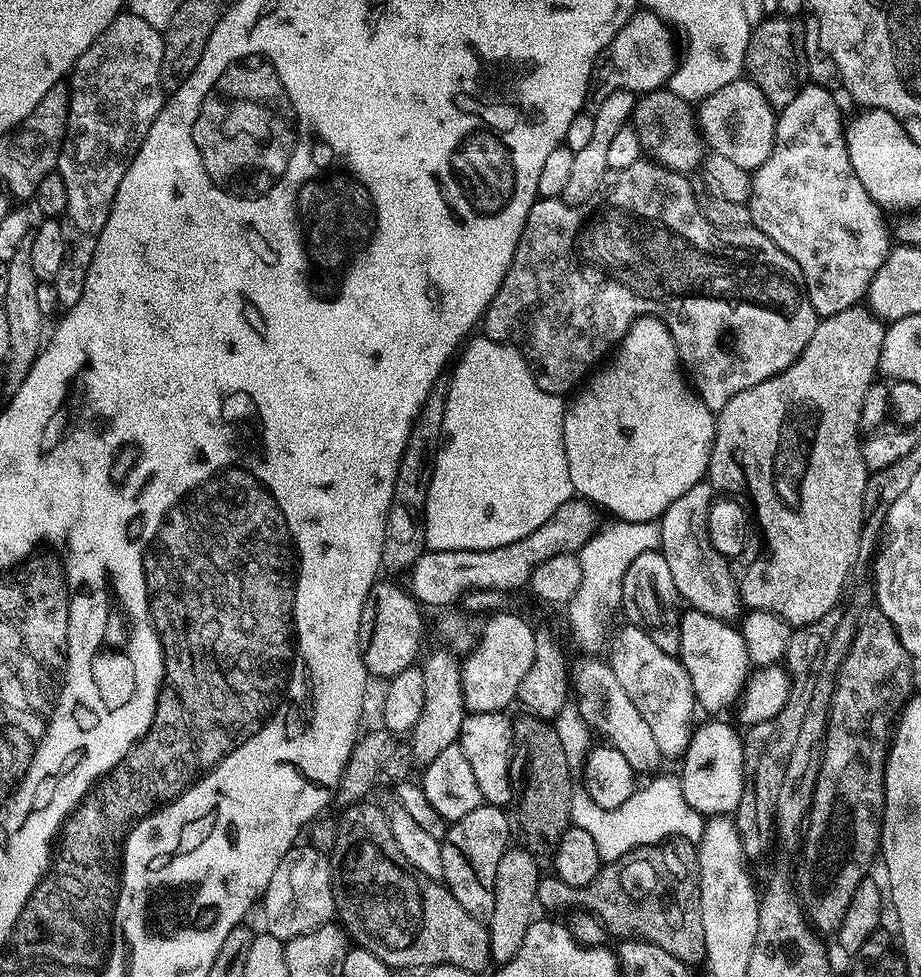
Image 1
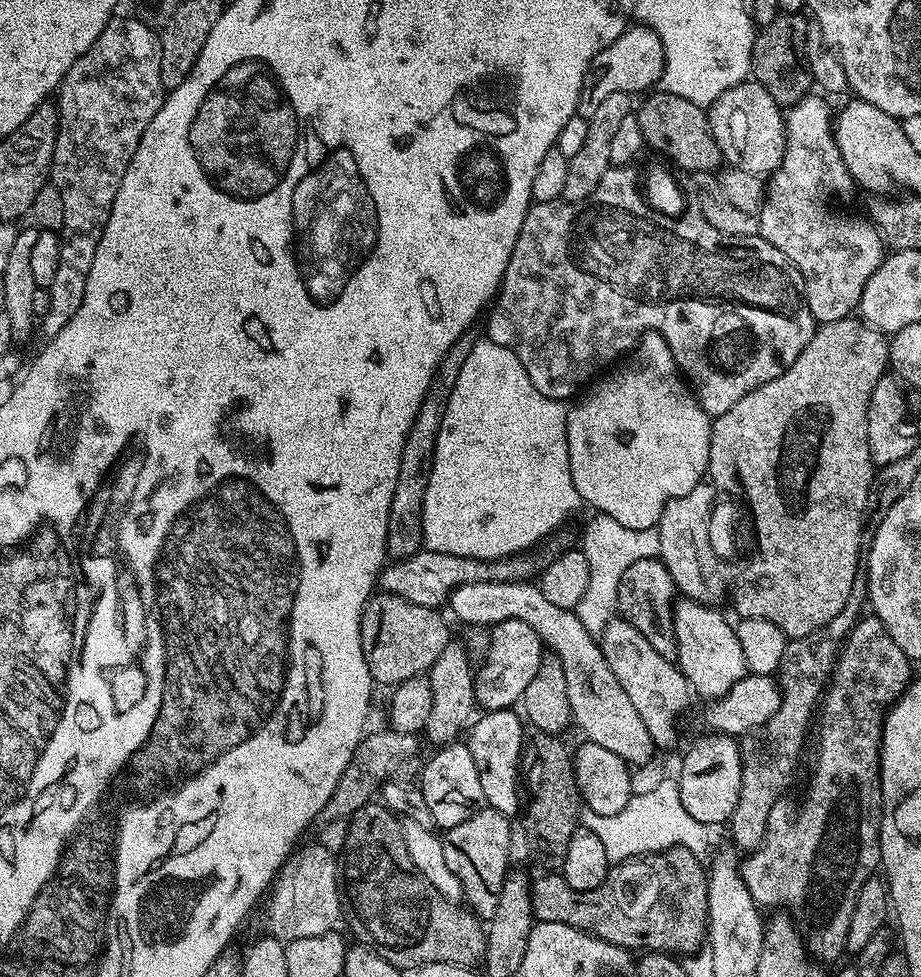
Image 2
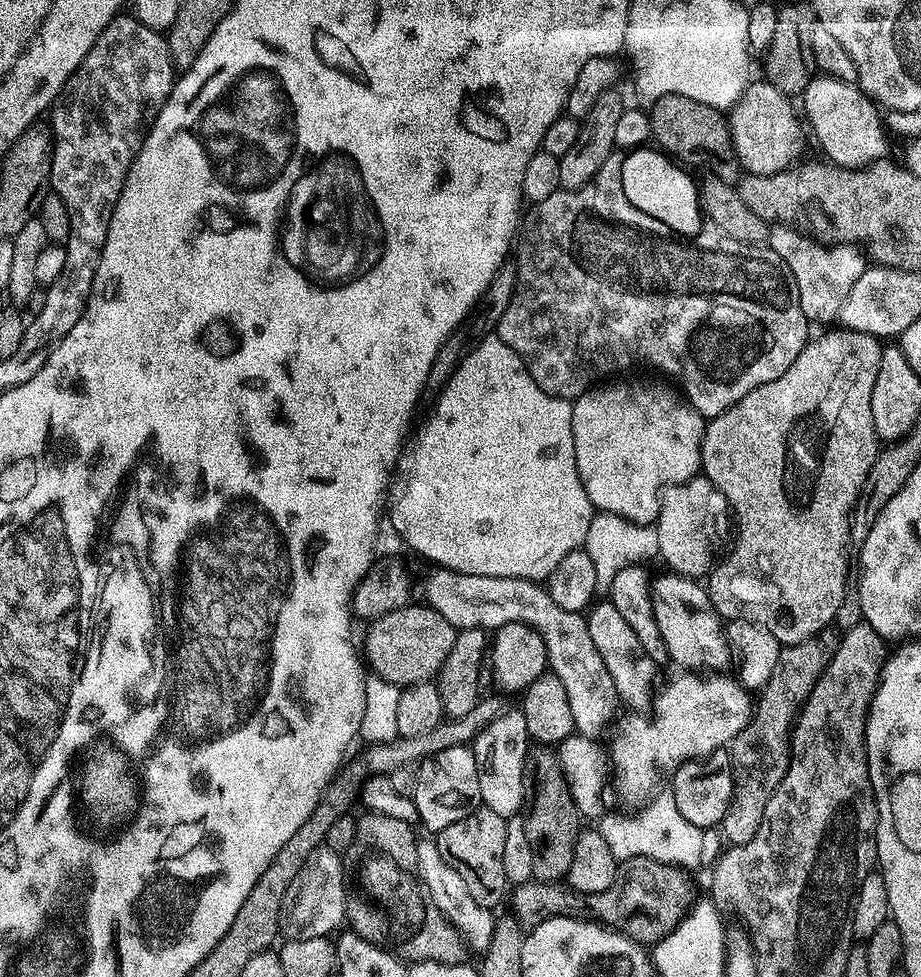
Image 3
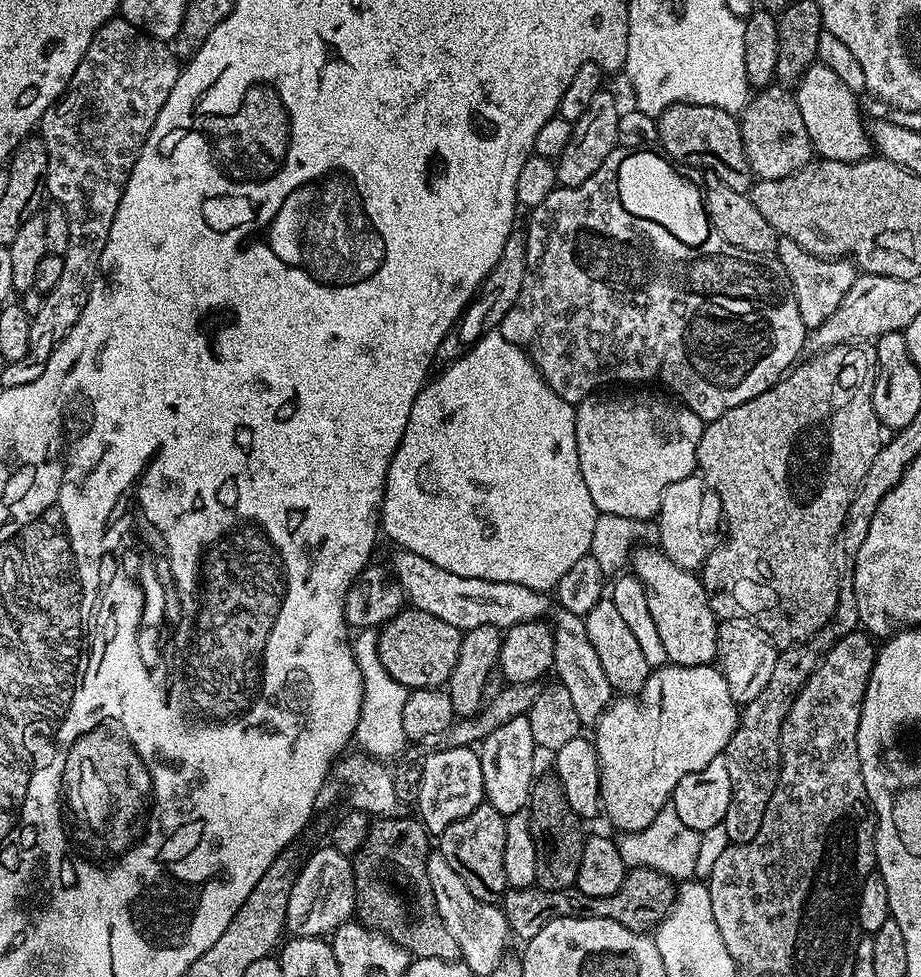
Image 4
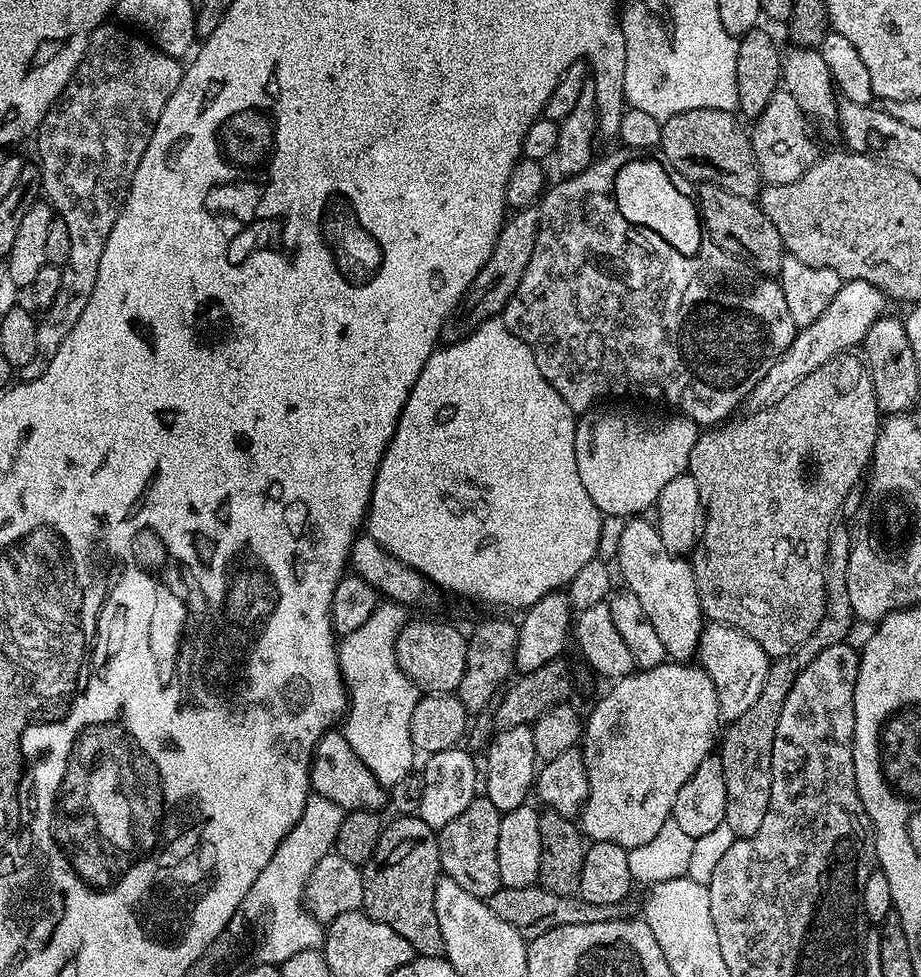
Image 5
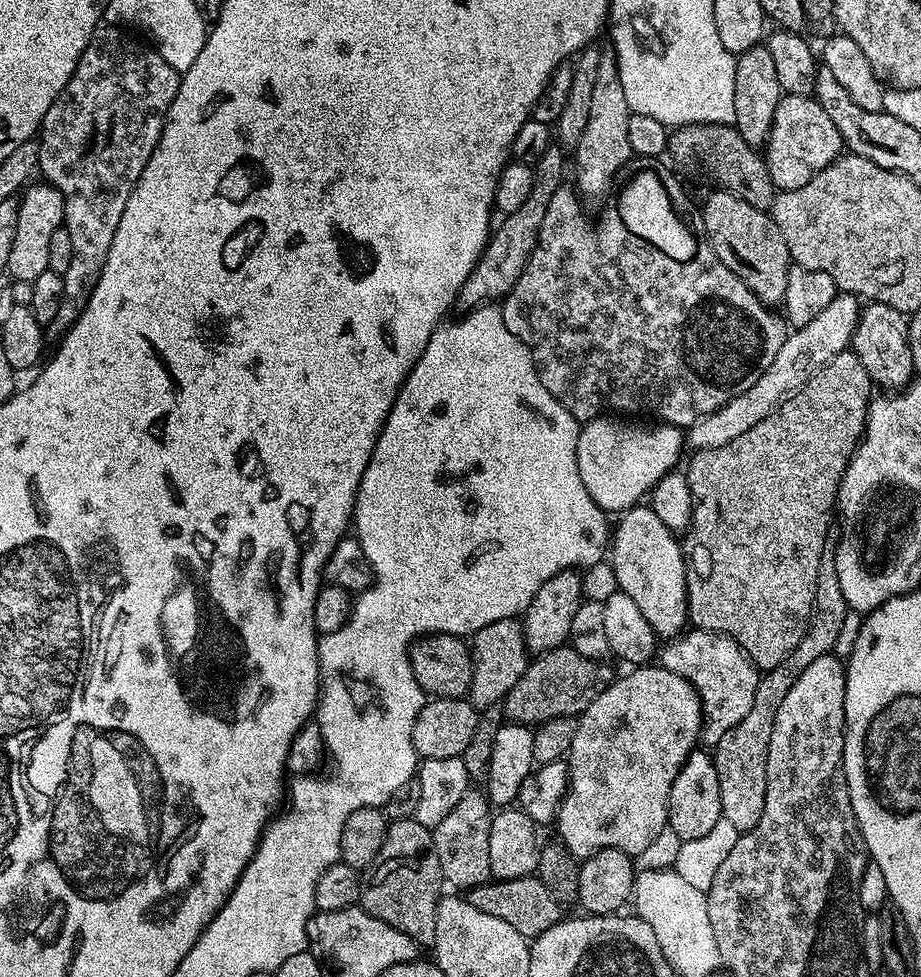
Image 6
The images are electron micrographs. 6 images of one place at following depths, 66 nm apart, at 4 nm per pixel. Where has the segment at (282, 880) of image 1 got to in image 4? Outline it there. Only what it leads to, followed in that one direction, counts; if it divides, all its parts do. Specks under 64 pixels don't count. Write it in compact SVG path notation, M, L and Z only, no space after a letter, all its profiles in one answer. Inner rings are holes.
M331 846L320 848L308 861L303 861L295 873L290 898L286 906L286 928L292 936L319 936L327 937L336 931L342 924L347 924L353 919L356 910L356 876L352 873L352 860L344 856L339 850Z

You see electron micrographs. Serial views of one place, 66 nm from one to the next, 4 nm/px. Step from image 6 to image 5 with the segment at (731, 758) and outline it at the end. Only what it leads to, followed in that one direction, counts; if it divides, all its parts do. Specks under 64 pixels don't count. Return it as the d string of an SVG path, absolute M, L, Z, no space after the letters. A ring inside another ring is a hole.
M841 526L833 527L832 533L828 535L828 549L824 559L824 590L825 590L825 613L817 628L801 645L790 654L784 657L773 659L768 665L766 682L762 682L762 694L758 694L754 706L742 714L742 718L731 721L727 725L728 733L723 733L718 744L718 755L722 762L722 774L726 782L726 810L724 811L724 823L730 826L733 837L743 838L758 834L758 829L762 827L762 818L766 818L766 810L770 806L770 786L772 785L772 755L774 754L774 730L778 726L778 714L782 714L782 706L786 703L786 694L790 694L790 686L798 682L798 674L826 650L826 646L843 644L849 639L848 631L854 625L852 607L850 606L850 586L848 585L848 567L850 566L850 550L852 549L853 533L848 532Z

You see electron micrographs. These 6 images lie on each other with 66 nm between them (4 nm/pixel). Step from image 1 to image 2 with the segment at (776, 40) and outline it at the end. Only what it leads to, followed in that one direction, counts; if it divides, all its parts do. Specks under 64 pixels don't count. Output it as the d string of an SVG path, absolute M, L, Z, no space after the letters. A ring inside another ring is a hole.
M785 12L774 18L770 26L760 28L752 41L751 75L781 106L797 104L809 95L813 87L812 76L808 73L808 56L804 53L804 39L808 33L809 21L803 15Z

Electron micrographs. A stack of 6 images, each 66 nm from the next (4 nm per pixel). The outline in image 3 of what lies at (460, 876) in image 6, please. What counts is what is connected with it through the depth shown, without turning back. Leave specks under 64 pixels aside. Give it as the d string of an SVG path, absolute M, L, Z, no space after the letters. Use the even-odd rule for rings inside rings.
M483 806L470 813L462 822L454 822L454 826L446 826L446 830L435 833L434 839L438 846L438 854L442 854L442 862L451 866L456 873L466 881L474 902L478 902L484 908L499 909L500 903L505 903L510 892L510 885L506 878L506 870L502 866L502 858L506 854L506 830L508 820L502 814L494 814L494 810Z

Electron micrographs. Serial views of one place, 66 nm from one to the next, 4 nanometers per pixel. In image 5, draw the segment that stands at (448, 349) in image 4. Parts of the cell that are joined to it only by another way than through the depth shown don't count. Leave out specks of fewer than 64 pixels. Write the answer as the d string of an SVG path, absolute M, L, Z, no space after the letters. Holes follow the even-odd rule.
M536 206L513 211L505 219L490 258L486 258L482 270L478 270L474 282L448 317L448 323L444 325L444 344L458 342L463 336L469 336L473 328L480 328L482 322L499 317L503 313L506 302L510 302L514 290L518 290L518 282L522 282L522 274L526 274L526 262L530 262L530 254L534 254L534 242L538 238L539 229L540 209Z

